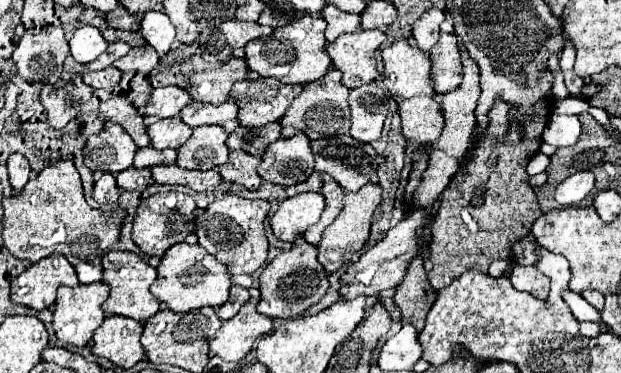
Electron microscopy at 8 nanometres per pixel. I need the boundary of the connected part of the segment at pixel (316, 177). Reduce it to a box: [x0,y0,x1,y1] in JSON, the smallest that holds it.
[297,172,327,192]

